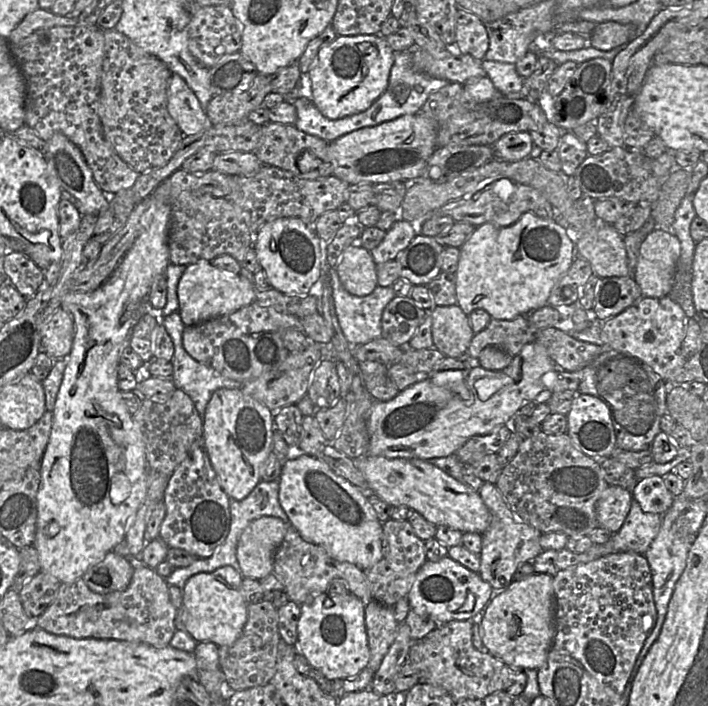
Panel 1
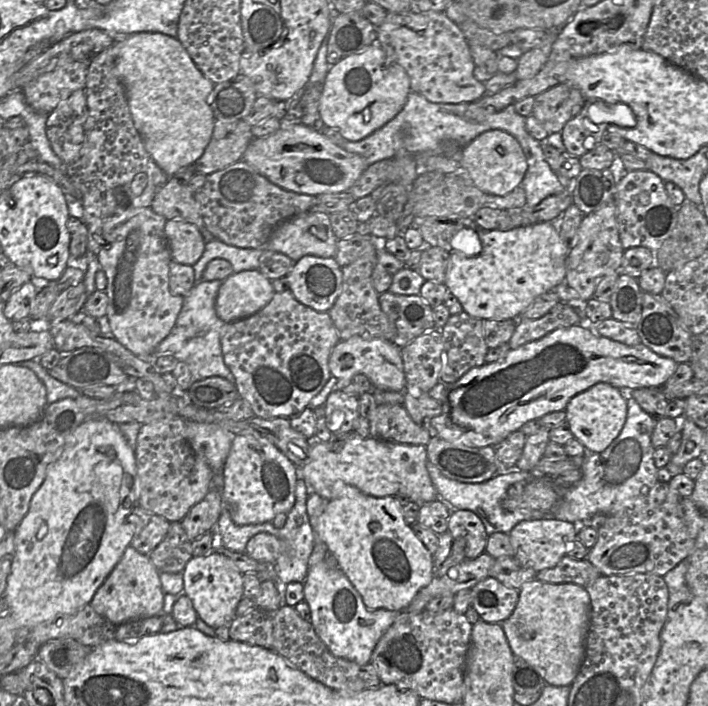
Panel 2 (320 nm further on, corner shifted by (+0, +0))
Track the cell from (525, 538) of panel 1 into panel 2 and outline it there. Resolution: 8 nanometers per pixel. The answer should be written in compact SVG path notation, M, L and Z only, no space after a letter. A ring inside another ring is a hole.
M535 519L519 522L509 533L510 542L514 550L513 557L526 568L532 568L537 573L548 568L555 567L566 556L577 539L577 529L571 522L557 519Z

